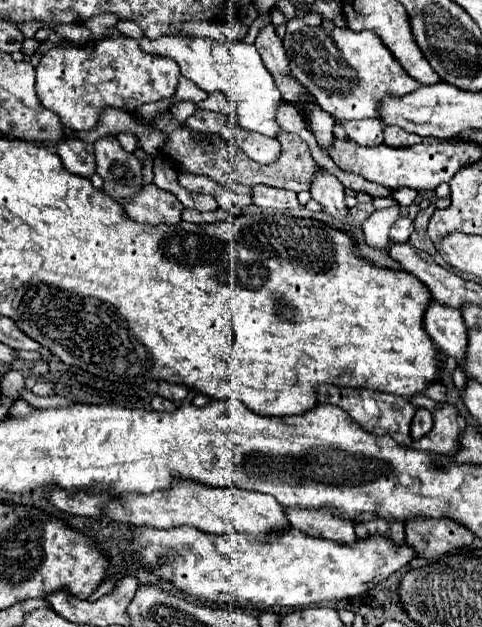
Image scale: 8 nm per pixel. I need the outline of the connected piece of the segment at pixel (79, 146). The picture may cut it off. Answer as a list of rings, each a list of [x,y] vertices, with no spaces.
[[[70,138],[70,140],[62,140],[58,144],[56,154],[60,156],[64,168],[72,174],[78,176],[86,176],[90,178],[96,172],[96,160],[94,160],[94,152],[86,150],[86,144],[82,140]]]

